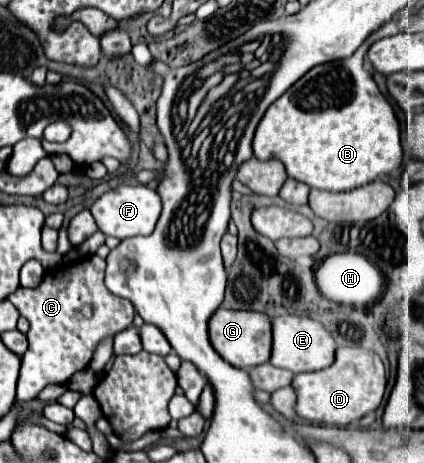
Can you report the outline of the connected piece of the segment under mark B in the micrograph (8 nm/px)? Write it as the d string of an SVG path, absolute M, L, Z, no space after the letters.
M355 51L343 61L317 65L315 69L307 71L299 83L287 89L287 93L283 93L283 97L279 97L279 101L267 109L259 129L255 131L255 157L263 161L275 157L283 161L289 177L325 191L351 191L375 181L381 175L393 173L403 161L401 127L391 103L381 95L371 73L365 69L363 57L365 53Z

